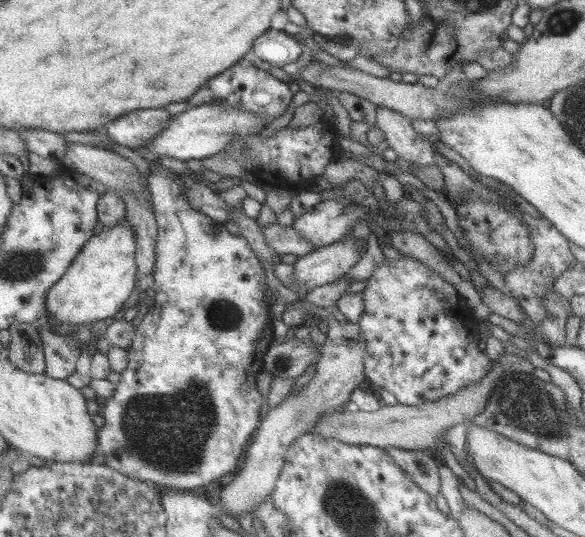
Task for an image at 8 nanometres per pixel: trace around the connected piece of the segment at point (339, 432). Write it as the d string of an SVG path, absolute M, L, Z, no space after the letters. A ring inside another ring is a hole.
M504 350L503 355L491 362L493 365L487 369L486 375L480 381L457 393L417 406L397 403L393 406L384 405L379 411L374 412L362 410L350 412L343 409L331 414L323 414L311 432L319 437L339 439L351 445L375 445L381 449L397 446L410 450L424 450L434 456L443 447L442 442L447 428L455 424L461 425L462 428L464 422L472 421L483 411L491 395L491 388L495 388L495 380L499 380L503 372L515 370L515 372L531 373L534 368L527 358L516 351L509 353Z

